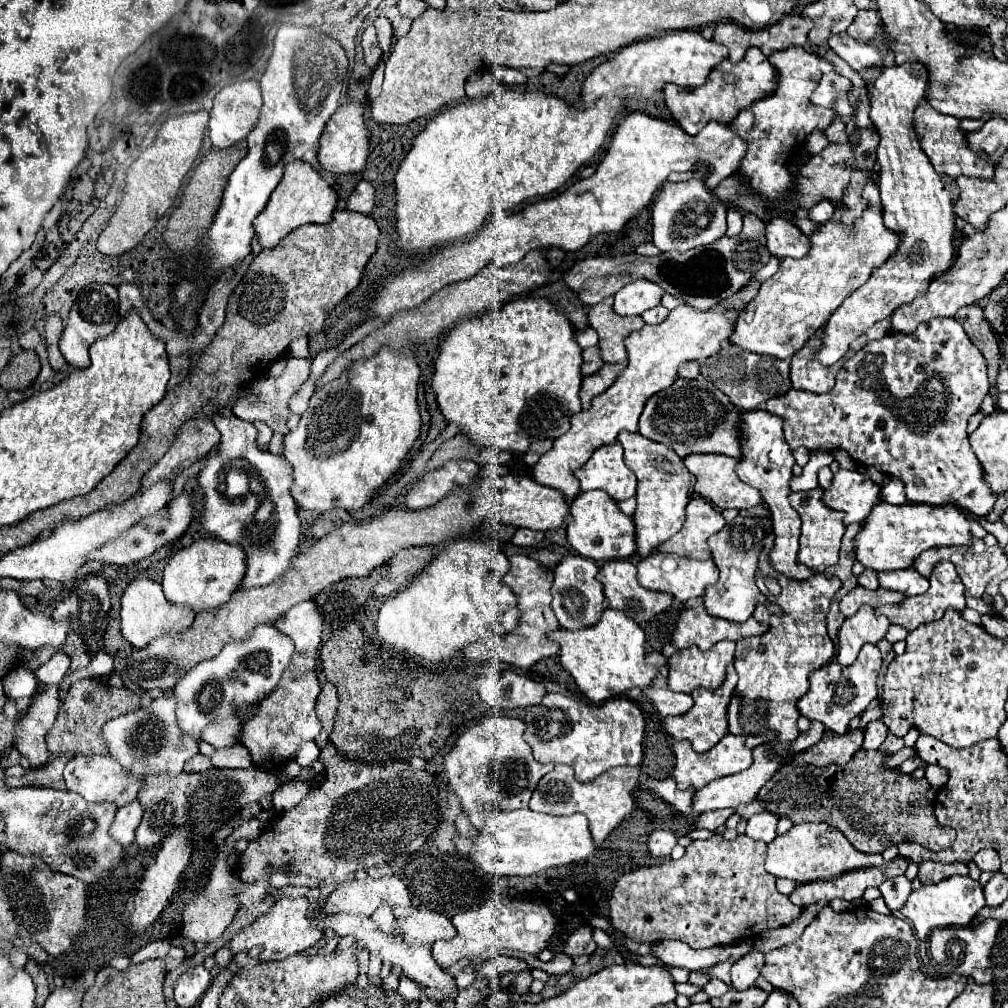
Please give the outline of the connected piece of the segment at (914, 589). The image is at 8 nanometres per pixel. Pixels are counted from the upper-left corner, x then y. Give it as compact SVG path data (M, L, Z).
M913 568L897 572L879 572L879 584L885 590L895 590L905 596L917 596L929 588L929 580L915 572Z

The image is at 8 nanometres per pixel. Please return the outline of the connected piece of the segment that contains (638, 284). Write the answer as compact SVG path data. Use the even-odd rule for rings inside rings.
M633 280L613 296L613 310L619 316L641 316L645 310L655 308L661 302L663 294L665 292L661 286L649 280Z

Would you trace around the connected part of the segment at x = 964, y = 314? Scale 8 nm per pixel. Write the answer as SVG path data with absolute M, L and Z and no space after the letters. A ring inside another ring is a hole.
M977 304L961 308L959 314L955 316L963 330L967 332L967 336L971 338L971 342L981 350L981 354L987 360L989 366L989 382L991 382L991 398L997 400L999 398L999 390L997 390L997 376L999 376L999 362L1001 362L1001 346L999 340L995 336L995 332L989 328L989 324L983 318L983 312Z

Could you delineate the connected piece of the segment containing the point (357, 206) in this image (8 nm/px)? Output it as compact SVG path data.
M361 180L355 188L355 192L347 200L347 210L359 212L359 214L369 214L375 204L375 188L371 182Z

